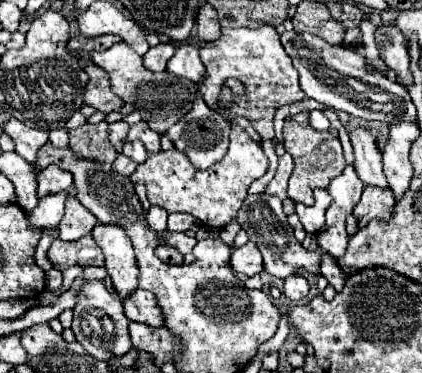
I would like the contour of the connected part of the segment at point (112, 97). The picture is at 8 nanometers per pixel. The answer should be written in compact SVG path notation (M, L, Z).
M88 64L86 68L86 74L90 76L90 82L88 82L88 88L84 92L84 102L94 106L96 110L108 114L108 112L120 112L122 116L130 114L134 110L134 106L126 104L122 98L118 98L112 88L110 88L110 80L108 80L108 74L96 66L96 64Z

